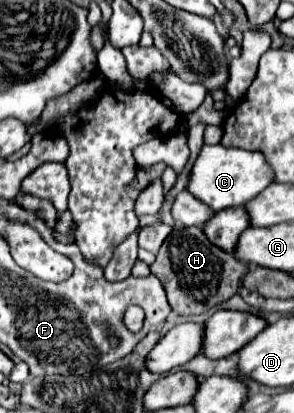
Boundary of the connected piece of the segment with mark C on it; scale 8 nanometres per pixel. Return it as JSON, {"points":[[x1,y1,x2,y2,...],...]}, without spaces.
{"points":[[203,145,197,161,193,163,187,191,197,197,201,203,209,205,213,211,221,211,227,207,245,205,257,193,261,193,273,181,273,171,269,169,265,157,261,153,223,147,223,145]]}

